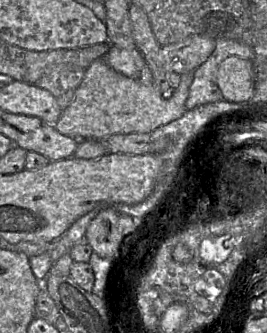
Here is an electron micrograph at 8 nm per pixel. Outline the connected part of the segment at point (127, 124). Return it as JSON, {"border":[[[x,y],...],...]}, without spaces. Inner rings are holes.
{"border":[[[104,59],[95,60],[86,70],[71,103],[62,110],[54,125],[62,135],[77,141],[101,140],[116,134],[149,133],[179,119],[186,112],[186,100],[193,81],[193,72],[180,75],[180,83],[169,99],[163,99],[153,86],[124,76],[112,69]]]}

